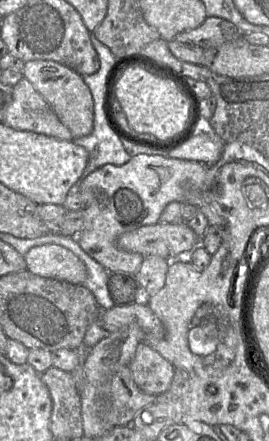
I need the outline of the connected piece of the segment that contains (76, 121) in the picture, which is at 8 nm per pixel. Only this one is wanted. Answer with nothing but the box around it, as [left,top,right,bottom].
[23,60,94,137]

